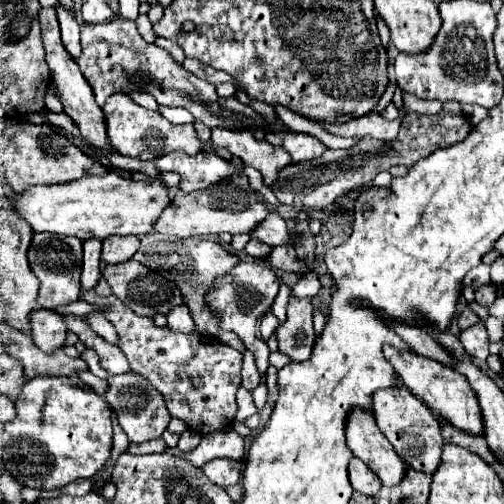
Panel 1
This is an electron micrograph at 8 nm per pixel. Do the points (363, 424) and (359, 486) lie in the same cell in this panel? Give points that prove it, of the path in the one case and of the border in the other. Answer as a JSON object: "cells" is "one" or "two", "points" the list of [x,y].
{"cells":"two","points":[[354,456],[361,459],[363,463],[366,463],[369,466],[369,469],[372,469],[378,475],[378,480],[381,480],[382,486]]}

